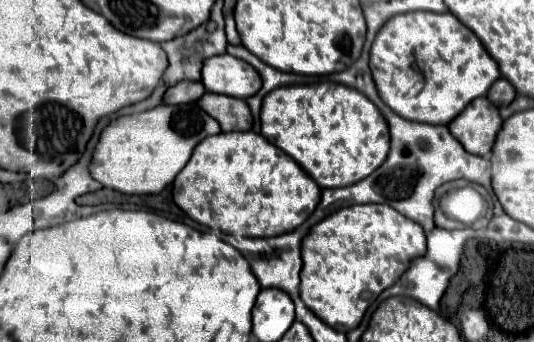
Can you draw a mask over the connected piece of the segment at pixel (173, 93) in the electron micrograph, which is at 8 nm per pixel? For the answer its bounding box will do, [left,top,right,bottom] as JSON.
[165,80,205,104]

